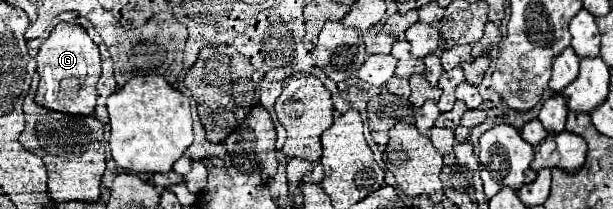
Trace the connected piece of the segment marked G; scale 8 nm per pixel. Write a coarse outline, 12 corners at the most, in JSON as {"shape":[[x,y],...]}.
{"shape":[[58,23],[40,45],[34,101],[92,115],[100,51]]}

